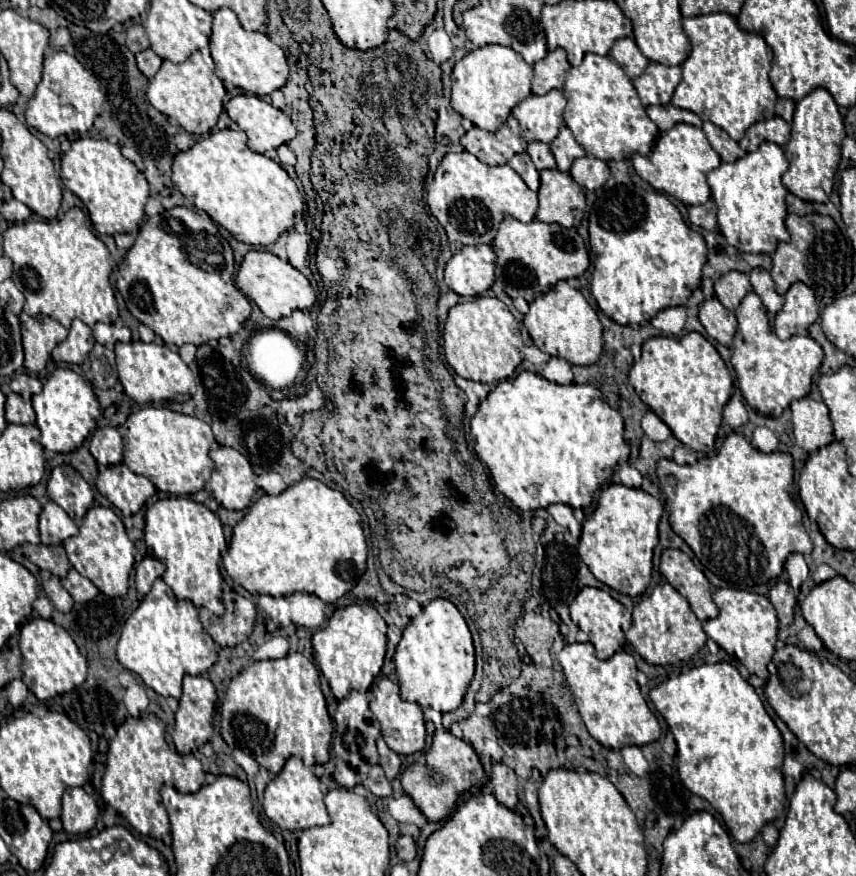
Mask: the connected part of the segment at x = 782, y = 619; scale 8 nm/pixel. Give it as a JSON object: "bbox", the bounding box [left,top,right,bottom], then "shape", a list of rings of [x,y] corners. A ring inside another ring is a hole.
{"bbox":[769,583,795,625],"shape":[[[777,583],[769,591],[769,601],[773,603],[777,611],[777,619],[781,625],[791,625],[793,623],[793,611],[795,611],[795,593],[789,587],[789,583]]]}

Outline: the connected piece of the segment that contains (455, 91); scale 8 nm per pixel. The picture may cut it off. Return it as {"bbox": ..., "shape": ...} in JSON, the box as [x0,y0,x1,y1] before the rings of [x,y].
{"bbox":[451,45,533,131],"shape":[[[485,45],[467,53],[455,63],[451,73],[451,107],[459,115],[467,117],[475,127],[485,131],[497,131],[511,109],[531,93],[533,67],[523,61],[519,53],[503,45]]]}

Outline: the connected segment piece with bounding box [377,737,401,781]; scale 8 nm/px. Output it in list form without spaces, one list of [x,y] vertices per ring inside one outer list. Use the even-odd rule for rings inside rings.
[[[381,737],[377,739],[377,749],[379,749],[379,757],[381,757],[379,765],[385,769],[387,779],[393,781],[399,775],[399,771],[401,771],[401,759],[399,759],[399,755],[395,751],[391,751],[387,747],[387,743]]]

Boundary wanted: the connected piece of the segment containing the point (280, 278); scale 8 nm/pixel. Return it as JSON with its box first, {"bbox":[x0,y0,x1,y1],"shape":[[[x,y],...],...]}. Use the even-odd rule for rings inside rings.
{"bbox":[235,251,317,319],"shape":[[[249,251],[237,271],[235,283],[249,299],[257,303],[257,307],[269,319],[289,317],[295,309],[309,309],[317,299],[309,279],[301,271],[291,267],[287,261],[281,261],[269,251]]]}

